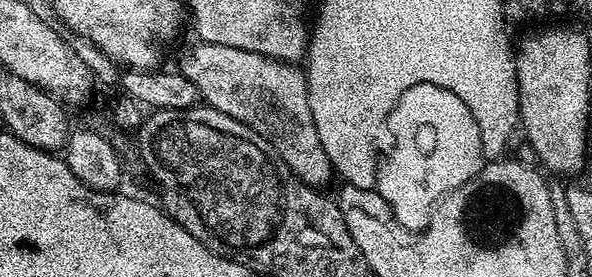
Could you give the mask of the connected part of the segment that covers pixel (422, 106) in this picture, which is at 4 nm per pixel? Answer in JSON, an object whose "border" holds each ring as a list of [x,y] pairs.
{"border":[[[416,84],[411,86],[411,90],[403,90],[403,94],[399,98],[399,102],[395,102],[395,106],[389,115],[389,123],[387,125],[387,136],[393,139],[393,145],[389,148],[389,153],[380,157],[377,165],[377,187],[376,192],[383,198],[383,202],[387,202],[387,206],[391,210],[391,214],[395,218],[395,222],[399,222],[399,226],[403,226],[408,232],[420,234],[428,228],[433,220],[433,209],[459,186],[463,186],[471,178],[475,178],[475,174],[479,174],[483,165],[486,163],[485,143],[481,140],[481,131],[475,122],[475,118],[469,112],[467,102],[459,102],[456,98],[443,91],[439,86],[434,84]]]}

